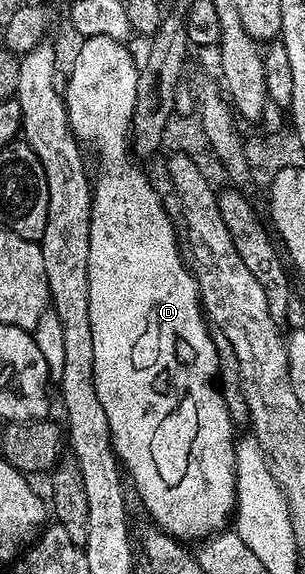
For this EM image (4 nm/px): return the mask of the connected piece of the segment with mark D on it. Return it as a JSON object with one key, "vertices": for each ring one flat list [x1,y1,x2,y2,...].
{"vertices":[[91,35,88,36,88,38,86,38,82,43,85,44,83,44,82,47,78,49,77,56,75,56,73,59,73,68,71,68,69,71,69,80,66,81,65,87,63,83,63,96,65,100,66,113,69,115,70,129,82,144,86,145,86,143,93,143,93,151,95,154,97,154,97,163,99,166,101,166,101,172,98,173,97,179,95,175,95,178,91,183,91,206,89,208,89,256,87,257,87,265,89,266,89,328,91,329,91,345,95,349,95,373,93,374,93,380,95,381,95,393,99,397,99,405,103,405,103,413,107,413,109,433,113,440,113,452,117,454,120,466,127,472,128,478,129,475,131,478,133,478,133,483,135,486,137,486,137,495,139,498,141,498,142,505,145,506,147,510,149,510,150,517,153,518,150,520,152,520,154,524,159,525,161,530,164,531,166,535,171,535,174,537,182,537,181,535,186,535,186,537,189,539,195,538,196,535,211,534,210,536,212,536,214,533,220,532,222,528,226,526,225,518,227,518,228,515,230,518,230,516,234,514,235,504,237,502,237,466,235,465,235,453,233,452,233,448,235,446,235,434,233,435,235,424,232,417,229,415,227,405,223,401,223,397,221,396,221,389,217,380,217,343,215,342,215,338,213,339,214,332,211,330,210,324,207,322,207,316,203,310,201,292,197,289,197,280,195,278,194,272,187,266,186,260,185,263,183,260,181,260,181,251,179,248,177,248,177,231,175,228,173,228,172,221,169,220,172,219,170,212,166,211,165,206,163,206,161,203,161,199,155,194,155,192,153,192,153,187,151,184,149,184,148,174,146,174,142,168,140,171,139,168,132,167,132,165,129,164,129,159,131,160,130,127,132,125,132,113,135,109,136,101,136,81,139,68,138,60,133,60,133,55,128,51,127,48,125,48,126,44,124,42,111,39,108,35]]}

